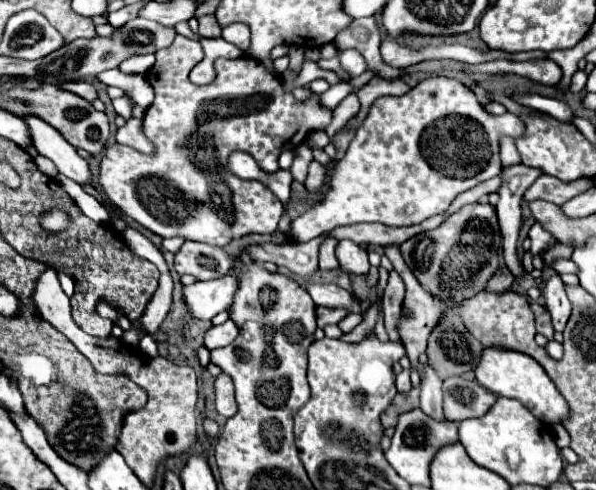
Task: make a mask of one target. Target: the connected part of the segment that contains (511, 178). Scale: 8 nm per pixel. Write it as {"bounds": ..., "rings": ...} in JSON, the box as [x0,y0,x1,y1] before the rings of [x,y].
{"bounds":[497,164,541,276],"rings":[[[525,164],[505,166],[501,170],[501,188],[497,190],[497,216],[503,234],[503,258],[515,276],[523,274],[523,266],[517,258],[517,236],[521,228],[521,200],[525,190],[541,176],[541,170],[533,170]]]}

